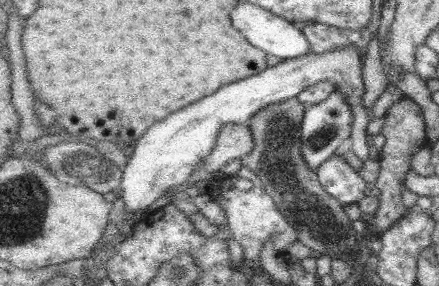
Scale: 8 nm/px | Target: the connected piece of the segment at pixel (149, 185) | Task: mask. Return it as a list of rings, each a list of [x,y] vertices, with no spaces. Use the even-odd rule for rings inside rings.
[[[352,44],[352,46],[346,46],[346,48],[340,48],[335,52],[325,52],[321,54],[306,54],[302,57],[283,60],[274,67],[269,67],[261,74],[256,74],[249,78],[234,82],[230,85],[225,85],[222,89],[219,89],[213,96],[209,98],[203,98],[201,102],[197,104],[193,103],[187,108],[182,108],[173,114],[170,114],[165,120],[156,122],[146,132],[145,136],[142,136],[138,142],[136,142],[136,149],[132,156],[129,165],[124,172],[124,183],[120,195],[123,196],[126,203],[127,214],[125,220],[136,220],[133,223],[127,223],[122,228],[122,234],[112,242],[112,247],[116,248],[116,252],[106,260],[104,267],[108,268],[108,262],[120,251],[122,244],[135,234],[135,227],[138,225],[137,220],[141,220],[145,212],[155,209],[159,205],[159,197],[163,196],[167,190],[175,188],[184,188],[191,184],[191,180],[194,174],[198,172],[198,168],[202,168],[205,159],[209,157],[209,154],[214,152],[215,147],[218,145],[218,138],[222,134],[224,126],[227,126],[231,122],[237,124],[245,124],[247,120],[251,120],[255,114],[261,109],[267,108],[272,104],[289,100],[290,98],[298,97],[306,88],[315,86],[323,81],[331,81],[337,84],[341,88],[341,92],[346,94],[348,101],[354,106],[355,111],[355,128],[352,137],[349,142],[345,143],[345,149],[353,151],[359,160],[367,161],[371,158],[373,150],[371,150],[371,144],[369,144],[369,135],[367,135],[367,126],[371,124],[372,113],[369,108],[363,104],[363,96],[367,92],[365,88],[365,78],[363,78],[363,68],[365,68],[364,54]]]

